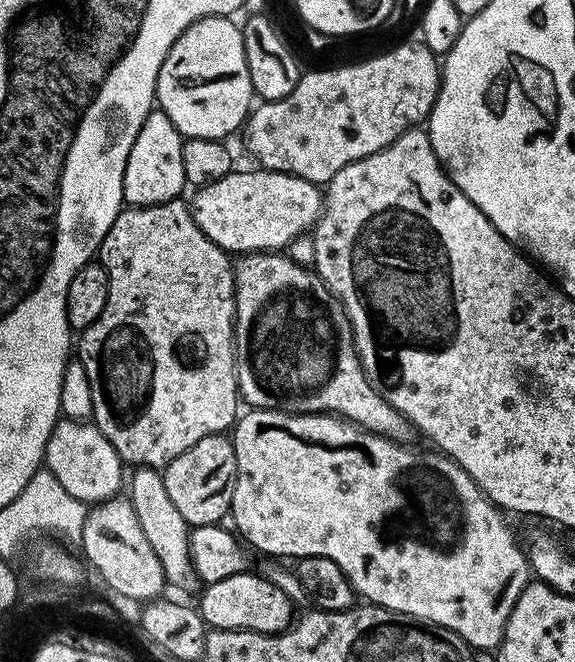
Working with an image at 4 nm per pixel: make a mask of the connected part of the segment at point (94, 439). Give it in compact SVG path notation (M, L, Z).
M57 420L50 442L46 442L43 467L58 478L59 485L67 494L87 506L113 499L126 480L125 465L114 446L110 446L108 439L96 429L95 423L83 420Z

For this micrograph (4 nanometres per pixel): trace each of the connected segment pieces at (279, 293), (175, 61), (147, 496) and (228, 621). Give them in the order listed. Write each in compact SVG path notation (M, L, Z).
M249 252L235 261L236 274L236 387L240 399L252 408L279 412L326 412L344 417L387 440L411 441L411 422L372 389L360 365L346 310L311 267L294 262L286 254Z
M227 16L191 21L164 53L156 79L156 104L174 122L180 135L189 140L224 140L231 132L239 133L254 107L244 34L234 21Z
M143 466L137 467L133 472L136 473L133 476L131 473L126 484L126 496L132 501L134 514L138 514L138 522L142 525L147 540L150 541L150 550L154 550L154 554L158 554L158 562L162 562L165 581L176 588L188 588L191 584L195 585L197 583L196 571L190 558L190 542L188 541L190 526L182 518L182 514L178 514L174 501L170 499L170 494L166 494L166 482L163 475L155 468Z
M249 570L234 574L203 589L198 611L209 629L241 628L251 632L284 632L289 627L294 619L294 605L287 594L272 585L265 575L255 576L254 572Z

